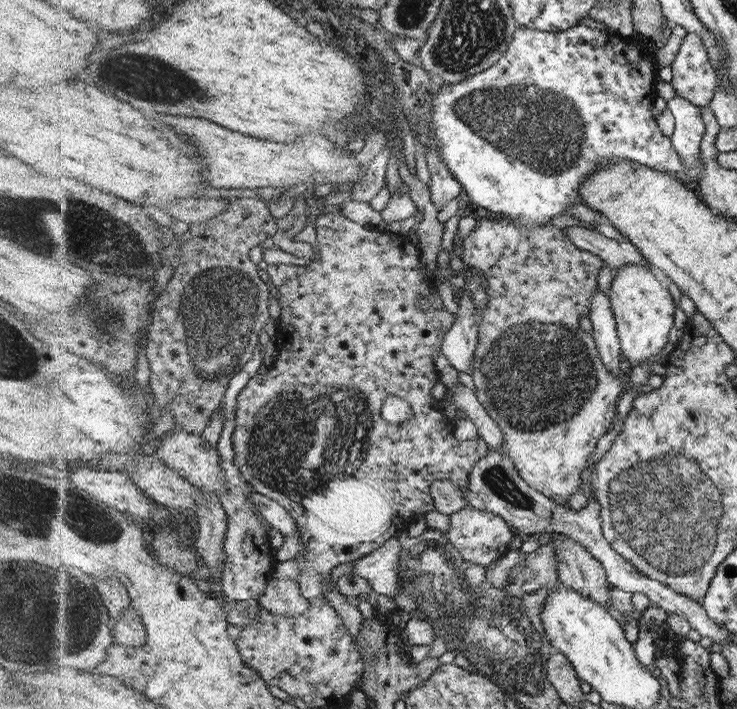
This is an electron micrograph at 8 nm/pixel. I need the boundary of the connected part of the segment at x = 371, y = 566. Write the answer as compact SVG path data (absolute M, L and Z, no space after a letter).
M398 534L386 540L372 553L354 562L352 573L368 580L374 592L388 597L401 592L399 575L401 542Z

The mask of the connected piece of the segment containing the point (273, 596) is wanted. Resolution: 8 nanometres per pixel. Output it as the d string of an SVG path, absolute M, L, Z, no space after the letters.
M273 578L266 594L259 599L263 608L273 614L295 616L309 607L300 582L291 578Z

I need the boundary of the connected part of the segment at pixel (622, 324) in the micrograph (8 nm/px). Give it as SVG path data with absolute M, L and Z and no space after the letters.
M625 264L613 273L615 277L608 298L616 319L621 356L635 366L658 355L666 346L674 322L674 300L648 266Z

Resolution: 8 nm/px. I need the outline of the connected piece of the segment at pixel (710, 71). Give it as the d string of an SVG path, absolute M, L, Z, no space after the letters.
M688 33L680 45L676 58L671 63L671 85L676 89L677 96L688 100L697 107L706 107L715 96L718 85L714 64L710 59L706 44L698 33Z

